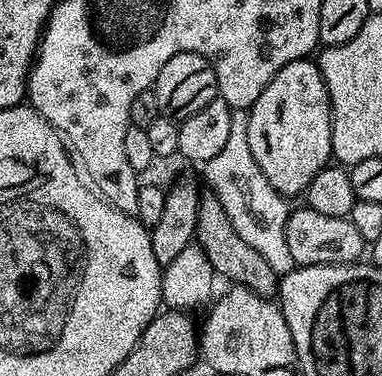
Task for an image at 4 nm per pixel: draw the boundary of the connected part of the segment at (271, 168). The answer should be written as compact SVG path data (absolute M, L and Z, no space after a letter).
M301 58L292 64L284 64L280 72L260 92L260 100L249 109L248 120L248 148L252 148L252 156L256 156L256 164L260 164L260 172L268 176L268 184L276 188L283 196L290 194L301 195L308 188L308 184L316 176L316 172L323 170L331 161L332 155L332 120L330 119L330 97L318 71L317 61Z

